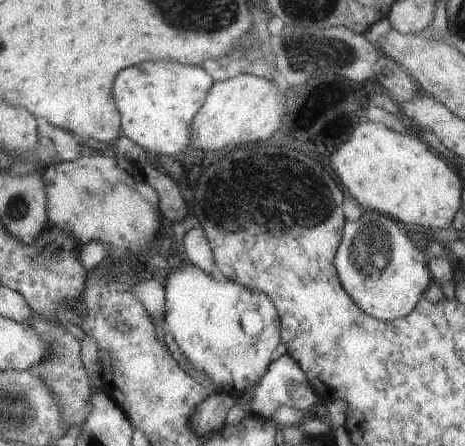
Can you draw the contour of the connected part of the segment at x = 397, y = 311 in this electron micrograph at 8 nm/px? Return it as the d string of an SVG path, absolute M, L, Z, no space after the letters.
M362 212L354 222L346 222L338 250L334 254L334 268L340 287L368 316L390 323L412 312L431 284L427 268L427 252L414 248L400 233L396 221L376 212Z

